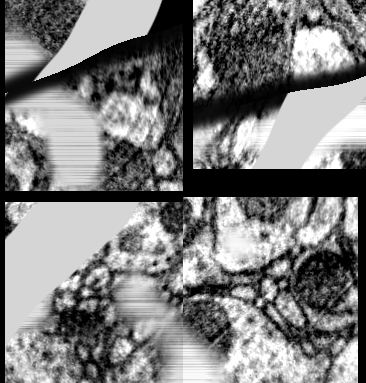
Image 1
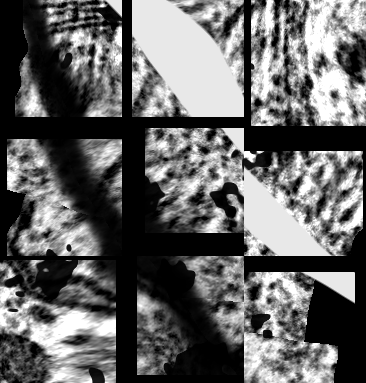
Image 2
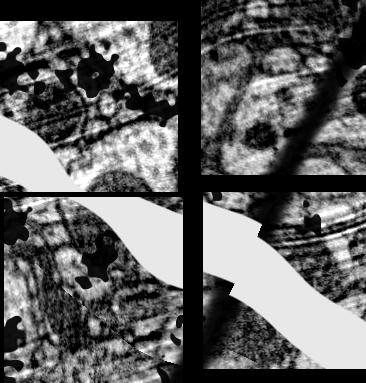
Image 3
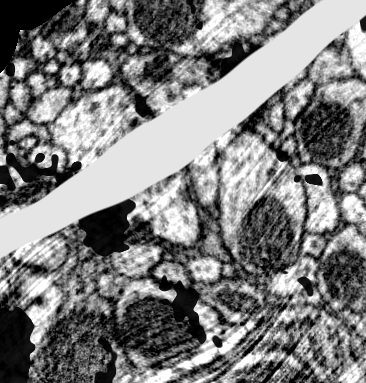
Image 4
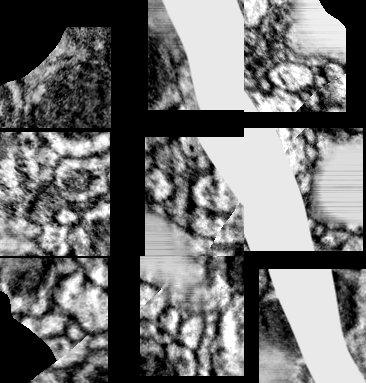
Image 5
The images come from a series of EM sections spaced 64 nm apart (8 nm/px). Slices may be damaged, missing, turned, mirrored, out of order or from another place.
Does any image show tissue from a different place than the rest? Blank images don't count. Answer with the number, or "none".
2

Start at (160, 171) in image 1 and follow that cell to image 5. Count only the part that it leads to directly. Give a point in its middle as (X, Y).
(66, 263)

